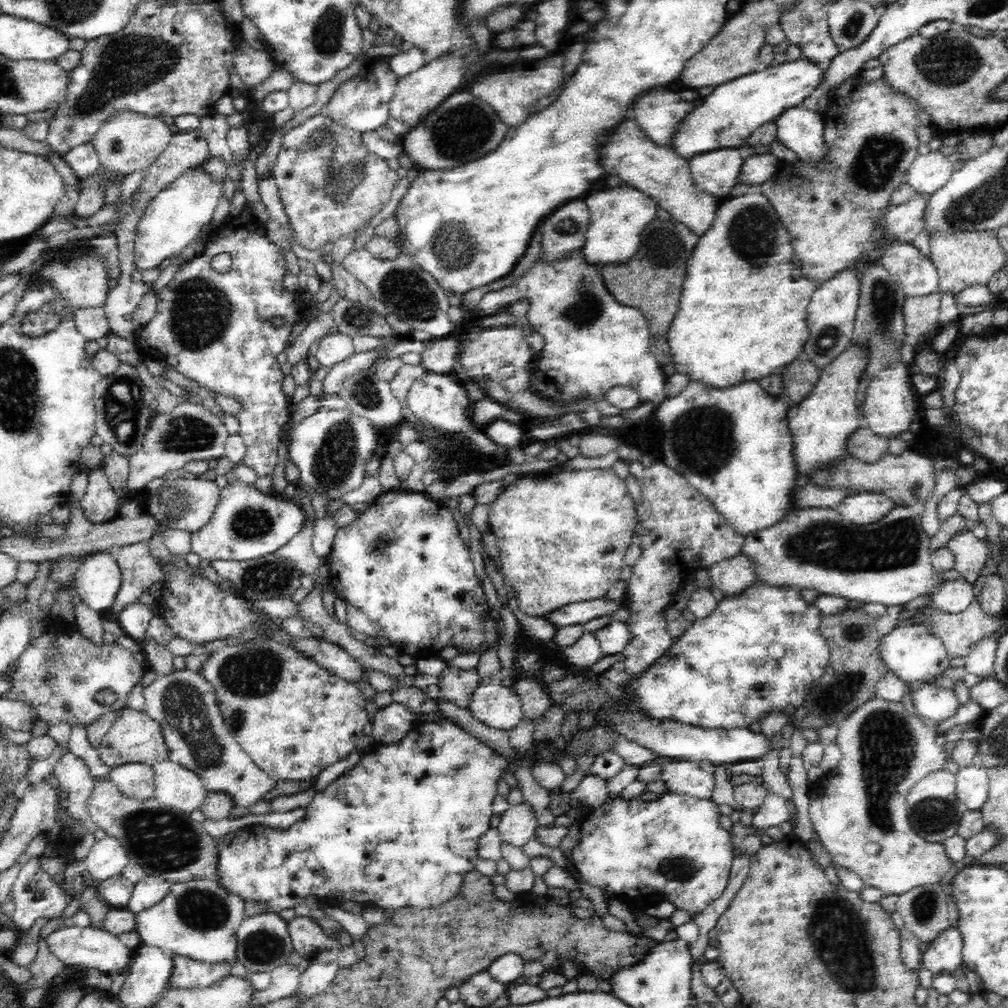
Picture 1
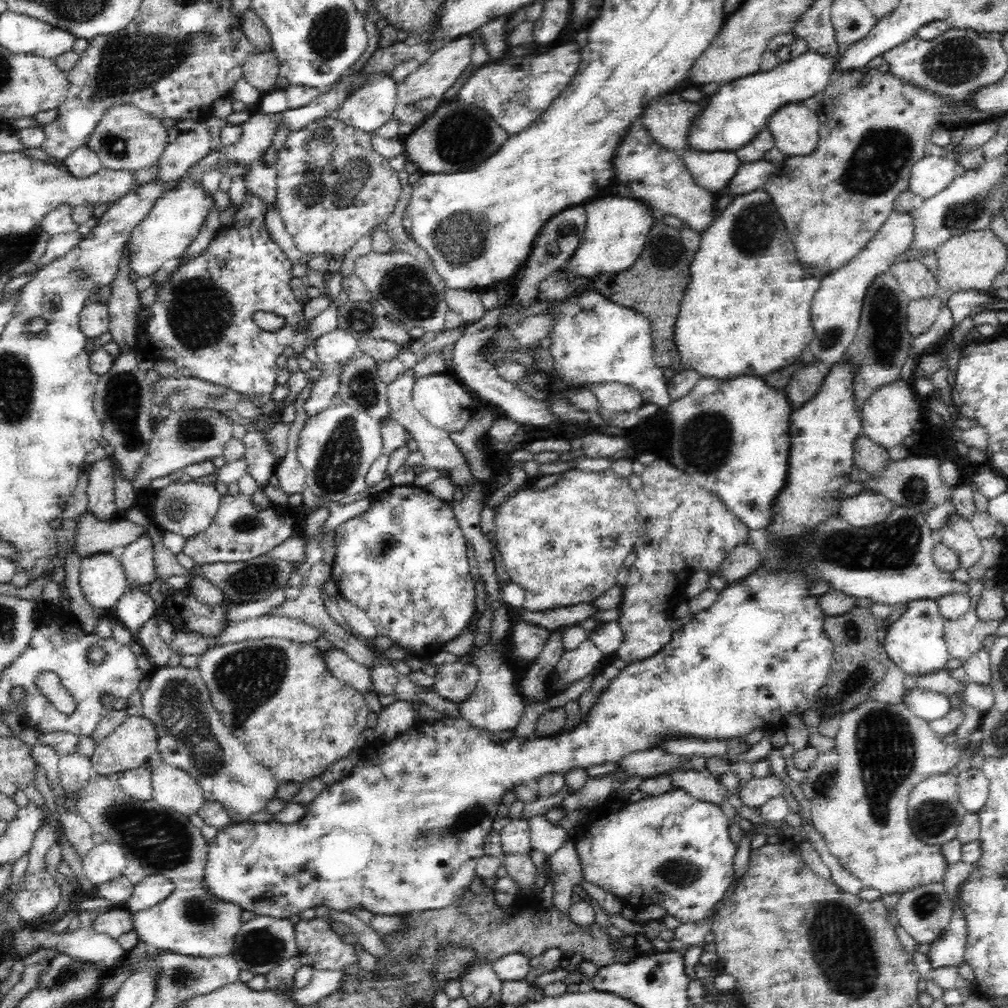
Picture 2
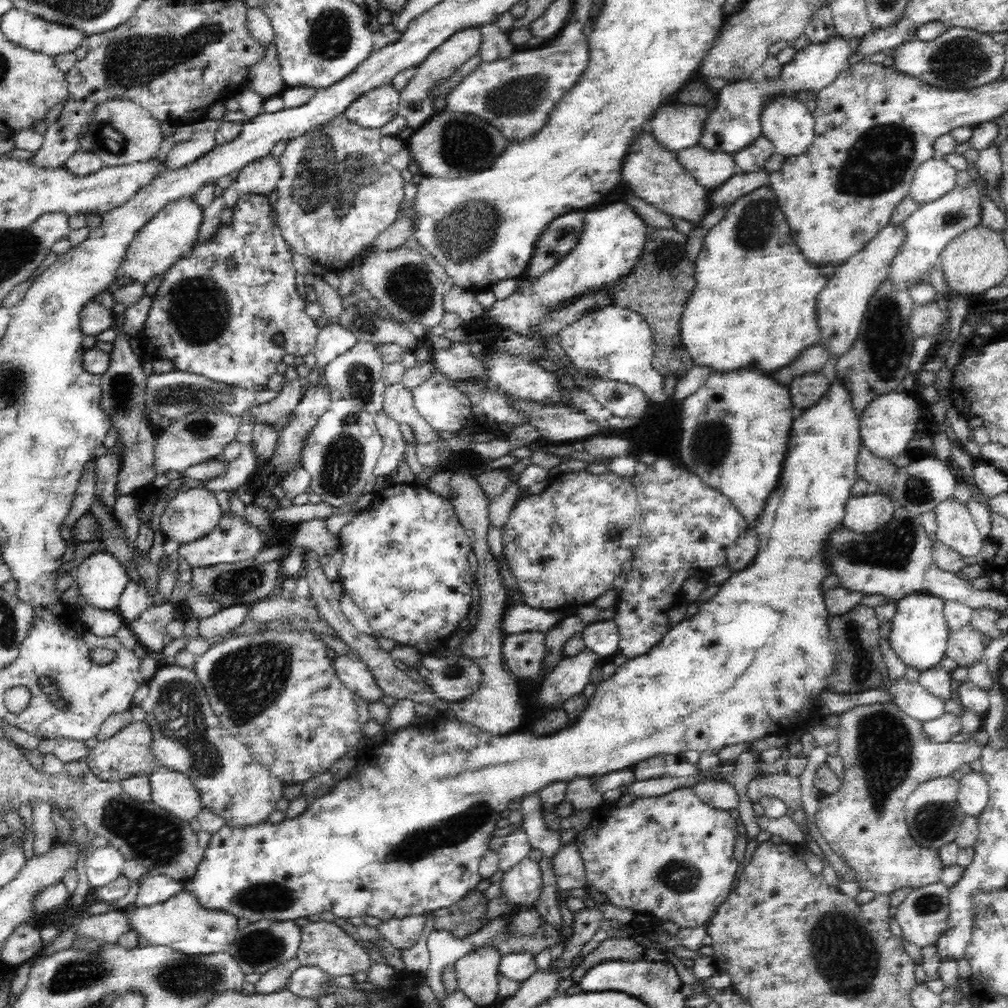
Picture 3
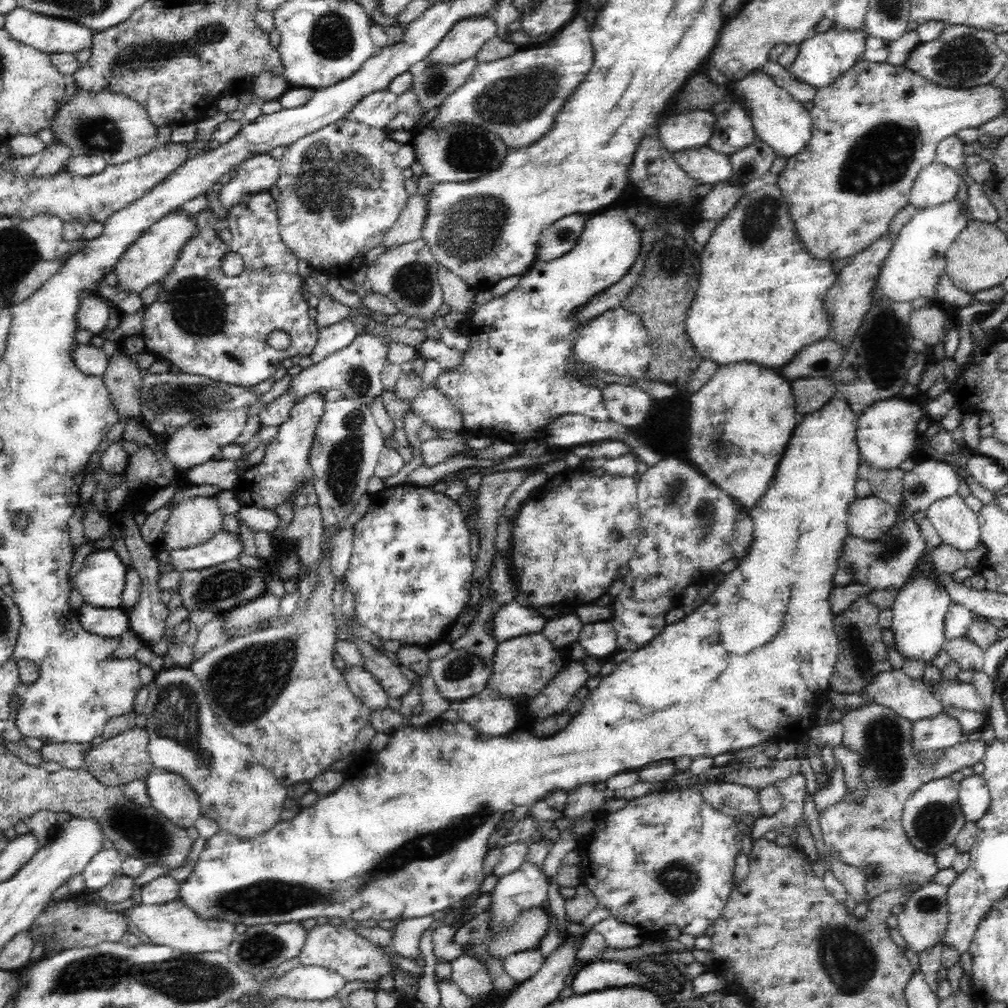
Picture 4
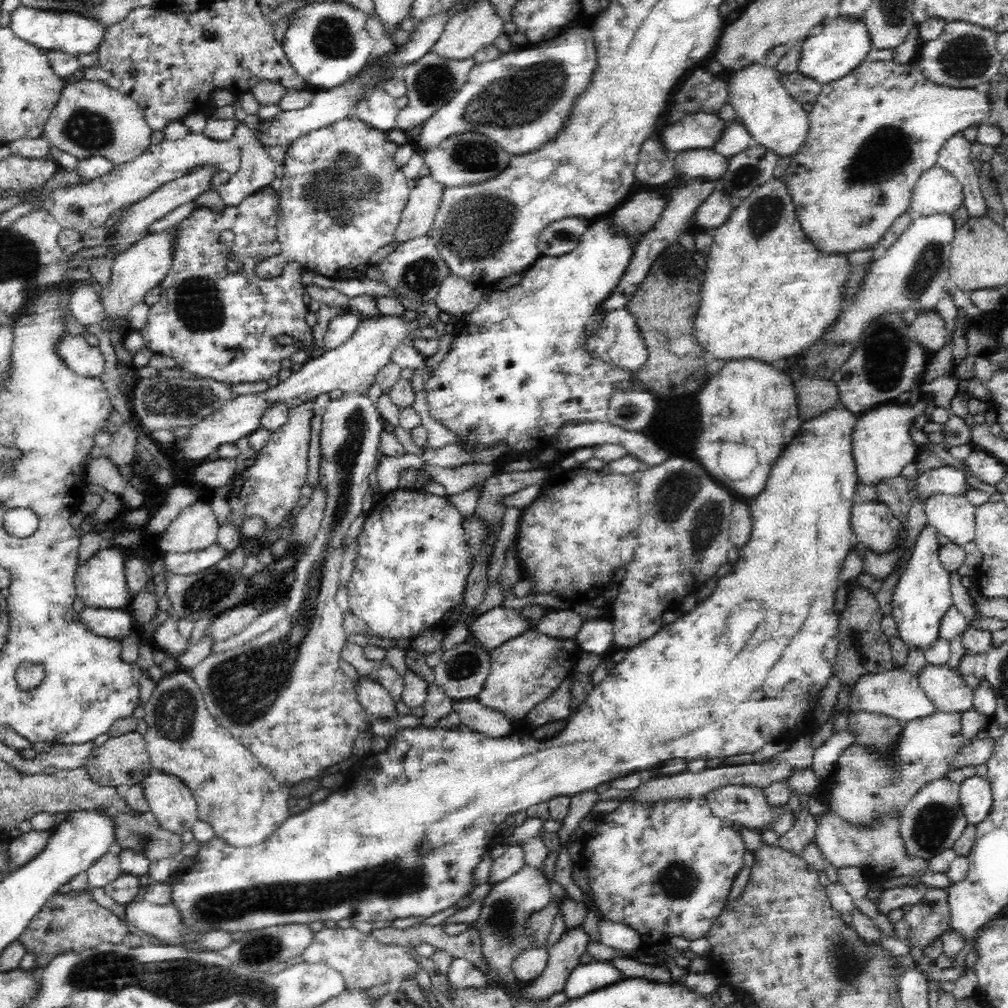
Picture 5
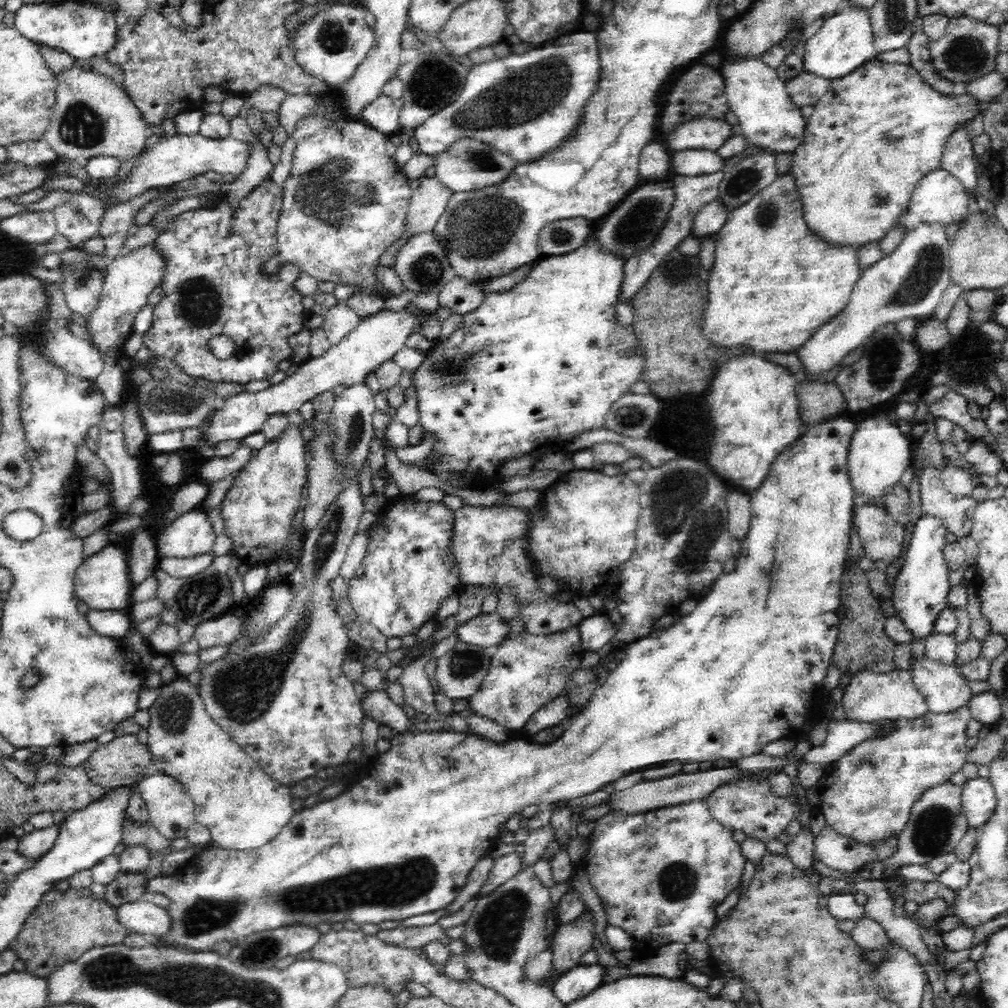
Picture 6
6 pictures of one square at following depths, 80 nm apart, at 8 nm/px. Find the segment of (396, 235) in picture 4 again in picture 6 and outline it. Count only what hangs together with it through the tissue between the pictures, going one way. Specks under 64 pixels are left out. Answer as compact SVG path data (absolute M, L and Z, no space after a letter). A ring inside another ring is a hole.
M426 176L409 201L409 210L402 237L412 238L430 233L446 211L452 192L434 177Z

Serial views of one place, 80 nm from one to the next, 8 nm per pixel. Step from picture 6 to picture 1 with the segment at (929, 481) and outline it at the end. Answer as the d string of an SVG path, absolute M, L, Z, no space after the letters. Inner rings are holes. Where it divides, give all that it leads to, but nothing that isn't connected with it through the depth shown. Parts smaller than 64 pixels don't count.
M963 529L956 532L947 547L954 553L954 569L963 575L965 580L974 585L978 573L983 572L986 562L986 545L972 533L972 530Z

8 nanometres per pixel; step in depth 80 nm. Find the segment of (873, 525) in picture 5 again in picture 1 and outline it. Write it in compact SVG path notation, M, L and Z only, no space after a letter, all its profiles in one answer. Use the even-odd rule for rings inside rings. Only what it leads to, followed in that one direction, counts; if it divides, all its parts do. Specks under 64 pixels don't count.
M864 491L850 493L836 509L842 518L854 524L872 524L882 520L895 506L895 502L885 494Z

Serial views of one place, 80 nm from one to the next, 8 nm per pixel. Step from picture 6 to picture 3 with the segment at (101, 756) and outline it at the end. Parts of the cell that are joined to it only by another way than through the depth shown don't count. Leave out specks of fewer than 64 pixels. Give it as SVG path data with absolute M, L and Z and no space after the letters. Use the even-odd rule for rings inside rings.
M132 722L115 736L107 740L96 741L94 748L89 750L85 758L89 770L100 780L118 781L119 783L128 776L136 773L145 773L150 776L151 772L159 766L151 749L152 730L150 726L143 722Z

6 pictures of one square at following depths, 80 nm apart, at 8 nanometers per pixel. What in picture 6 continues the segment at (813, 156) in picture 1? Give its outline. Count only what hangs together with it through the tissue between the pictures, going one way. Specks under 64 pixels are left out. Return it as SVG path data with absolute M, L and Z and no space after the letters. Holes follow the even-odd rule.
M748 58L742 60L721 60L720 66L717 68L721 73L725 82L725 95L730 107L730 111L738 117L740 129L744 133L744 137L749 140L751 146L761 147L771 151L772 153L793 153L800 144L805 135L807 121L800 113L801 107L794 104L791 99L785 81L777 75L775 68L770 68L760 58Z

